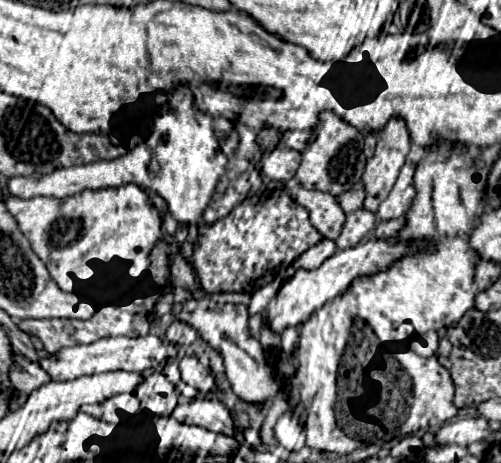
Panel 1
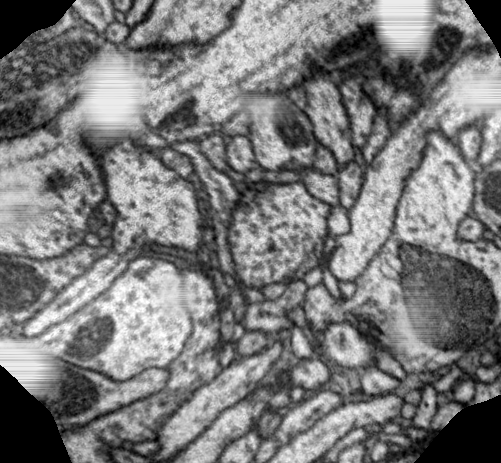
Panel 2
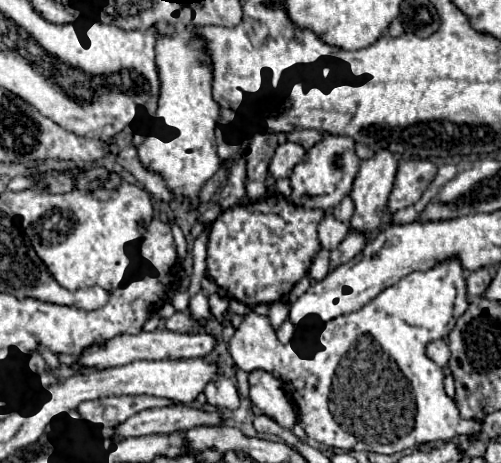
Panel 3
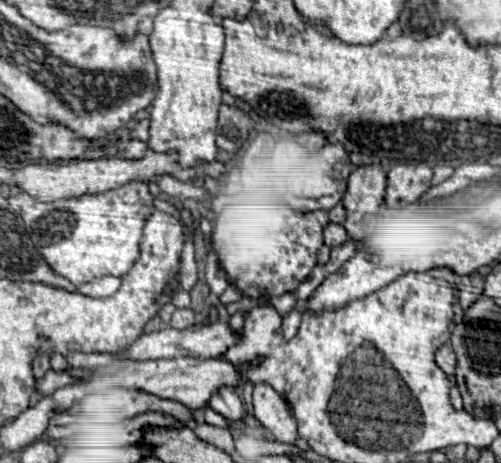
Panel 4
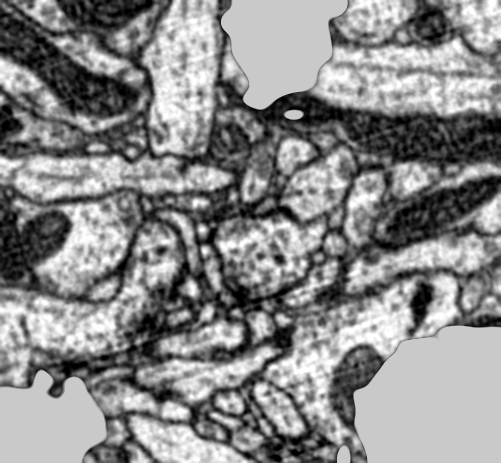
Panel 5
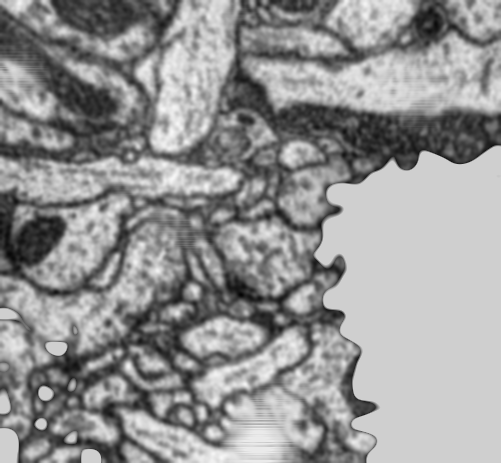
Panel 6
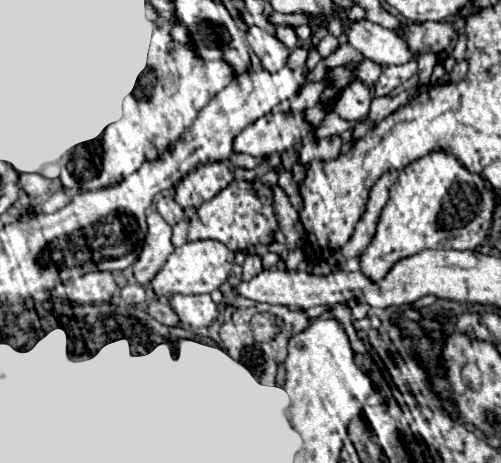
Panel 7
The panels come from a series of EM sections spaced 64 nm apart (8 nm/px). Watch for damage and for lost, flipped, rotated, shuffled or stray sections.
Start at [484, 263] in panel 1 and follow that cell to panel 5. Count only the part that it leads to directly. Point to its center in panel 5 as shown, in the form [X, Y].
[473, 289]

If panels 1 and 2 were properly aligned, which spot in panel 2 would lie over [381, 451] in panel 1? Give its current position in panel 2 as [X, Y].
[481, 348]

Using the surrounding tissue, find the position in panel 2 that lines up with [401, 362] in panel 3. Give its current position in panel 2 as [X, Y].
[452, 254]

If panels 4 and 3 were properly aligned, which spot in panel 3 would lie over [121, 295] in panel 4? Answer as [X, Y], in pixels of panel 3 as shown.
[116, 302]

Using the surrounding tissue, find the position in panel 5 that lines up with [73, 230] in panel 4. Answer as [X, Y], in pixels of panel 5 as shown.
[68, 234]

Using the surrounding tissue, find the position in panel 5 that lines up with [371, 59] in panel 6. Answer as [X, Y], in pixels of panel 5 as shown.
[372, 54]

